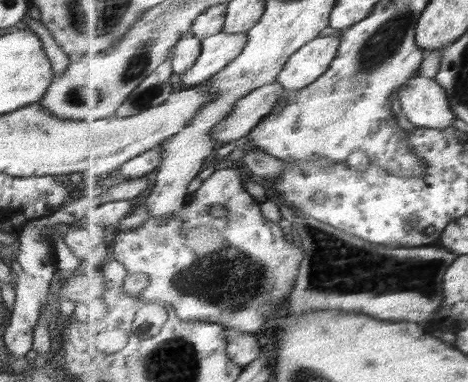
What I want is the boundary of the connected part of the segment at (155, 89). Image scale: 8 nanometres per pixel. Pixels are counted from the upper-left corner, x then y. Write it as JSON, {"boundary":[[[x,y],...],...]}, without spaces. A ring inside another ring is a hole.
{"boundary":[[[171,52],[170,59],[159,66],[157,71],[147,77],[147,80],[133,93],[133,96],[119,109],[116,116],[131,117],[144,113],[147,109],[165,105],[170,100],[173,91],[173,57]]]}

